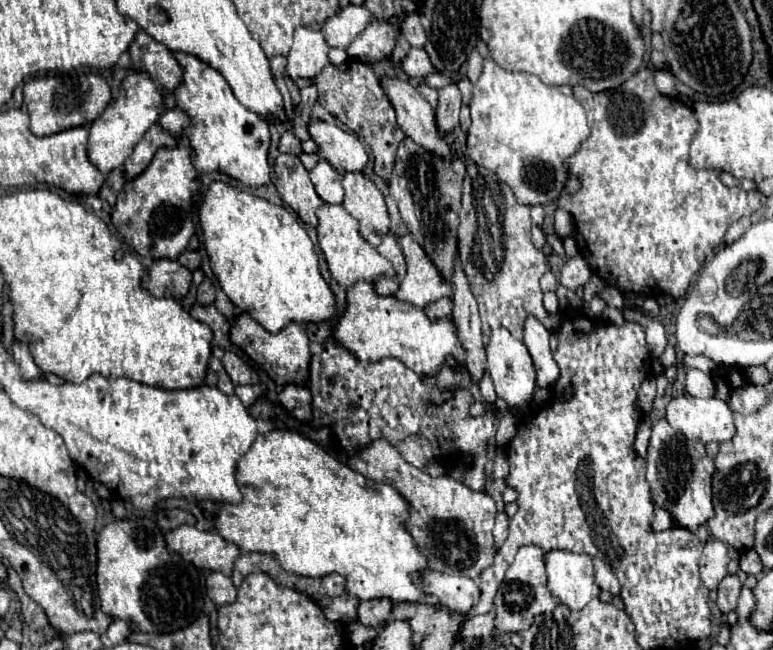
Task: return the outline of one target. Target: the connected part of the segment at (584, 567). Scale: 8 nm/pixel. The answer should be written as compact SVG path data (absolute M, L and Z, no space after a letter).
M571 551L545 553L549 591L569 609L579 611L591 599L599 597L601 589L595 583L593 559Z

